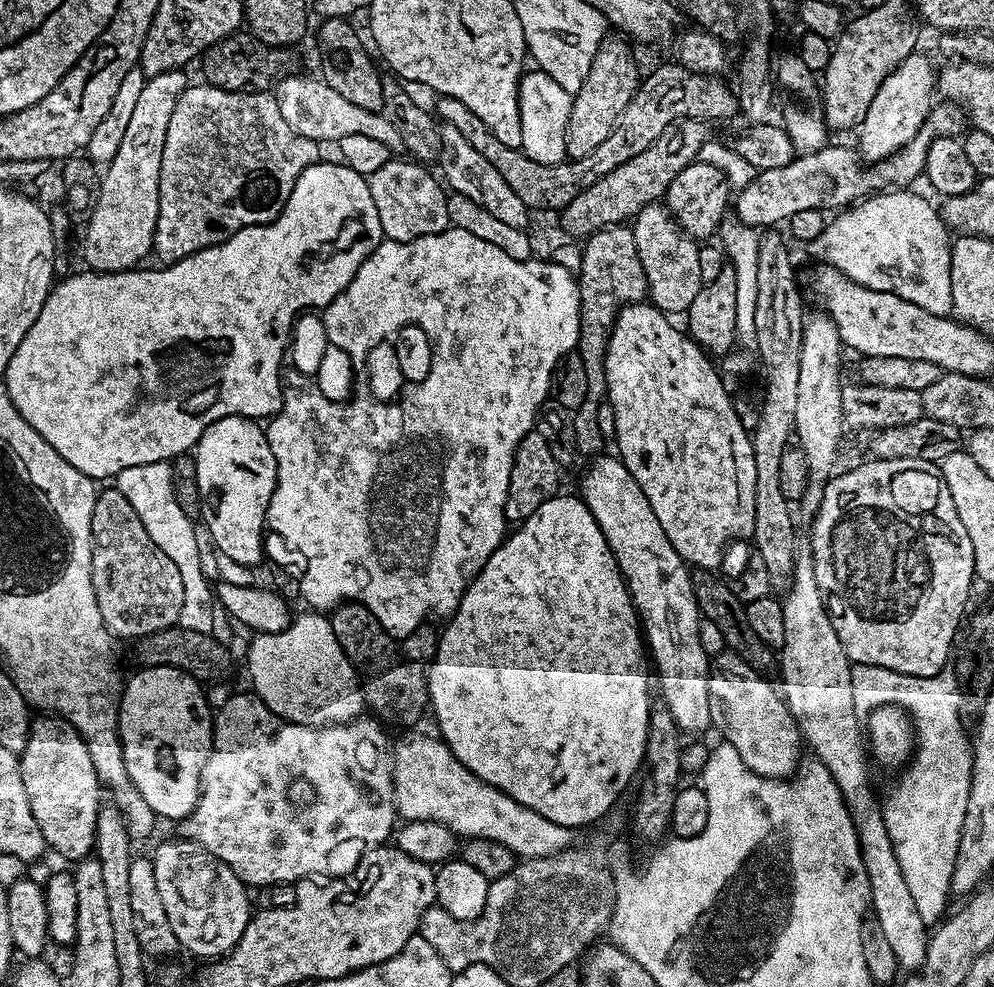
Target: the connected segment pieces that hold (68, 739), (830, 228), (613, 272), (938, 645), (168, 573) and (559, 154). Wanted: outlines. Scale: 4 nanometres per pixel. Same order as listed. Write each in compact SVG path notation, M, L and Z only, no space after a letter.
M40 714L31 721L28 730L28 741L24 751L19 753L22 786L26 786L26 798L30 798L30 810L34 810L34 822L38 822L38 830L42 830L42 838L49 849L52 848L60 856L71 862L79 862L96 847L96 827L98 826L98 810L102 803L102 781L94 762L90 758L90 750L80 733L70 726L70 722L61 720L55 714Z
M884 190L861 199L837 216L837 220L829 219L823 234L810 242L817 261L833 264L870 290L898 294L898 298L906 298L906 302L914 302L930 314L951 313L950 232L930 201L915 196L912 190Z
M613 224L595 232L583 241L584 253L580 256L580 329L575 352L586 366L586 402L572 412L574 422L574 442L581 457L595 458L605 451L606 438L598 426L598 406L605 403L608 395L606 386L606 350L610 342L612 328L616 325L616 316L628 304L641 303L647 297L648 283L646 272L642 270L642 258L638 258L638 246L634 246L634 234L631 227Z
M894 458L893 460L865 459L865 464L852 468L849 472L833 475L824 485L824 493L815 509L816 521L812 524L812 570L820 595L824 597L824 607L832 620L834 630L838 634L838 642L842 642L842 650L846 650L849 661L853 665L876 664L879 668L892 668L903 676L939 676L945 671L944 663L948 660L948 651L952 648L952 639L960 628L960 619L964 616L964 603L968 600L968 591L974 585L976 575L976 555L970 536L966 534L966 526L962 526L962 518L958 518L958 510L954 506L954 498L946 486L943 475L931 460L922 458Z
M114 486L96 497L92 515L92 585L104 625L113 637L149 636L180 623L182 574L146 534L134 506Z
M539 70L525 71L518 86L518 114L522 122L522 142L520 151L526 153L534 162L542 162L546 166L565 163L566 134L570 122L573 93L562 90L550 74Z

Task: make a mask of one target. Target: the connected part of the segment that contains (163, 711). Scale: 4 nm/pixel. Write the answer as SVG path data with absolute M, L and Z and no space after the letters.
M147 666L139 669L132 677L127 677L118 700L118 727L120 745L126 762L126 772L130 782L146 798L146 806L154 810L157 817L173 822L186 819L196 808L200 797L200 779L202 770L212 753L213 709L208 709L208 700L204 697L201 681L177 668Z

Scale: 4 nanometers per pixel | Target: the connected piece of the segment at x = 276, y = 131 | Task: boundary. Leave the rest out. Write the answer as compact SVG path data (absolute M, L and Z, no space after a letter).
M207 82L199 83L185 88L178 98L178 106L174 106L174 114L170 114L170 126L166 126L166 146L162 146L158 222L152 247L155 255L160 255L164 262L181 260L229 240L244 228L276 220L278 214L282 214L302 170L321 159L321 145L290 130L271 91L231 92Z

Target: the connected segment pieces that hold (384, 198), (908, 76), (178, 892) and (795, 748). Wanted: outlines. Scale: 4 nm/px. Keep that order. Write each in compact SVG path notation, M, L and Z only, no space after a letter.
M389 158L382 170L374 170L374 174L367 177L370 198L374 198L374 206L378 206L378 222L382 222L387 239L410 242L426 234L438 234L449 227L448 196L441 181L437 177L436 181L428 172L431 171L425 165L411 159Z
M916 50L906 57L894 71L886 77L878 88L866 116L858 127L860 148L858 152L865 161L879 162L887 160L902 146L910 143L928 120L928 114L934 107L934 89L937 87L937 73L932 64Z
M175 839L158 845L156 853L150 856L154 882L158 882L158 894L170 918L170 928L183 951L207 958L223 958L240 941L248 925L249 889L228 864L209 854L195 840Z
M729 650L719 652L711 657L708 662L708 701L710 702L710 718L712 728L720 731L723 743L734 746L746 762L746 766L751 772L759 776L765 776L771 780L782 780L791 775L790 770L794 769L800 758L800 748L802 749L802 737L796 720L792 716L787 704L784 703L783 695L774 685L768 681L767 675L756 672Z

